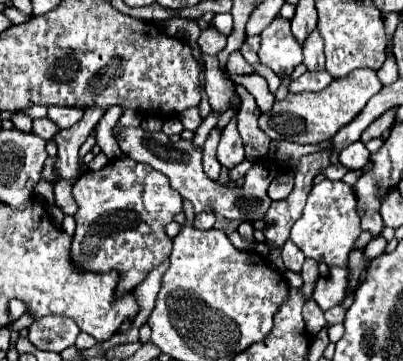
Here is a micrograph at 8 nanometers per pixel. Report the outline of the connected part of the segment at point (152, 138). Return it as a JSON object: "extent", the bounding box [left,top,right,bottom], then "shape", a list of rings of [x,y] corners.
{"extent":[112,125,276,221],"shape":[[[116,125],[112,129],[114,139],[118,141],[118,147],[122,149],[122,153],[138,163],[148,163],[154,169],[158,169],[160,173],[164,173],[170,179],[172,189],[176,189],[182,197],[190,199],[190,203],[194,205],[196,213],[202,211],[212,211],[212,213],[220,213],[226,219],[236,219],[236,221],[256,221],[262,219],[266,209],[270,207],[270,197],[268,197],[268,185],[272,183],[272,179],[276,177],[276,167],[274,165],[266,165],[266,163],[254,163],[254,167],[248,171],[248,175],[244,177],[244,187],[222,187],[216,181],[210,181],[204,173],[202,173],[202,149],[196,149],[190,141],[170,141],[162,131],[152,133],[152,131],[144,131],[142,127],[120,127]]]}

